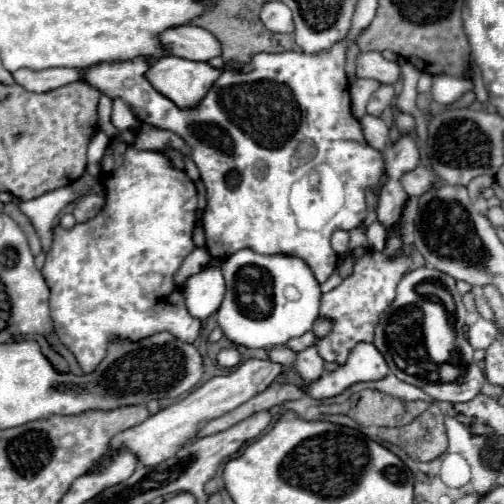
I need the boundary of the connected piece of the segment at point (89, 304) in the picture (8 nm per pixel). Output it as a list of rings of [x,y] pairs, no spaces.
[[[112,142],[110,148],[106,150],[106,156],[102,158],[102,174],[104,178],[100,178],[104,182],[104,188],[106,188],[106,206],[104,210],[84,222],[84,224],[76,224],[72,230],[64,230],[62,226],[56,226],[54,228],[54,244],[52,244],[52,250],[46,254],[46,264],[42,268],[42,276],[46,278],[48,286],[50,286],[50,310],[52,310],[52,318],[54,318],[54,330],[60,338],[60,342],[76,356],[80,368],[90,374],[98,368],[98,364],[106,358],[106,352],[108,352],[108,344],[112,342],[114,336],[118,338],[124,338],[124,340],[132,340],[132,342],[140,342],[142,338],[148,338],[152,334],[158,334],[158,332],[170,332],[172,336],[176,338],[182,338],[182,342],[194,342],[198,338],[198,332],[200,332],[200,326],[202,322],[192,318],[184,306],[184,298],[182,298],[182,292],[176,288],[176,284],[172,282],[176,270],[180,268],[182,260],[194,250],[194,242],[192,242],[192,230],[194,230],[194,222],[196,222],[196,210],[197,210],[197,191],[196,186],[184,170],[178,170],[174,168],[168,158],[162,154],[162,152],[136,152],[134,148],[130,148],[128,144],[124,142]]]

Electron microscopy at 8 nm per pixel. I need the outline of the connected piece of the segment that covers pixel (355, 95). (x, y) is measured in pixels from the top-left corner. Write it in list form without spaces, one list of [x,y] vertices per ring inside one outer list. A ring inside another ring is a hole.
[[[358,78],[356,82],[350,84],[350,110],[352,110],[354,118],[360,120],[366,114],[366,104],[368,104],[370,92],[374,92],[378,88],[380,88],[380,82],[364,80],[364,78]]]

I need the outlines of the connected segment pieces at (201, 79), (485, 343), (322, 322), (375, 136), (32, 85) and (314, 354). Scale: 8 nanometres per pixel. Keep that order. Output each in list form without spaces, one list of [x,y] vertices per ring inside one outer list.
[[[166,56],[150,64],[144,78],[178,108],[196,108],[220,76],[206,62],[190,62],[178,56]]]
[[[482,316],[470,324],[470,344],[474,350],[486,350],[496,340],[496,326]]]
[[[320,316],[316,322],[314,322],[314,328],[312,328],[312,334],[316,336],[316,340],[322,340],[324,336],[328,336],[332,330],[332,320]]]
[[[366,114],[360,120],[360,126],[362,126],[364,138],[366,138],[366,142],[370,146],[374,146],[376,150],[384,150],[386,148],[386,144],[388,144],[388,126],[380,118]]]
[[[20,68],[16,72],[12,72],[12,78],[18,86],[30,90],[30,92],[48,92],[54,88],[60,88],[64,84],[76,82],[82,76],[84,70],[78,68],[48,68],[48,70],[28,70],[28,68]]]
[[[308,346],[306,350],[298,352],[296,370],[298,370],[298,374],[302,376],[302,380],[306,384],[312,382],[312,380],[318,380],[322,376],[322,372],[324,372],[324,360],[318,354],[316,346]]]

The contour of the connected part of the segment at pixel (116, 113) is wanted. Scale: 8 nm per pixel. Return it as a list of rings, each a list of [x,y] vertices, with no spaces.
[[[116,98],[112,104],[112,120],[110,120],[118,130],[130,130],[130,128],[138,128],[138,120],[134,118],[132,110],[126,106],[126,102],[122,102],[122,98]]]

